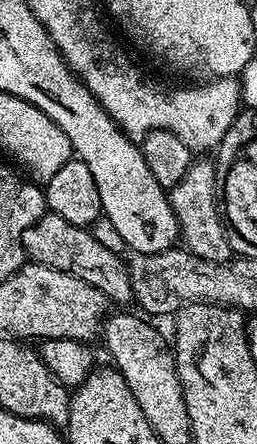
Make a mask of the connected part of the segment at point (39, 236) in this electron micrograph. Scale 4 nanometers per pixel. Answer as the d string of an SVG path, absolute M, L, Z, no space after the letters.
M46 212L34 226L23 232L23 246L25 255L33 263L82 276L92 286L105 292L109 301L129 299L131 273L127 270L125 261L123 264L123 257L106 249L106 246L92 236L88 228L76 227L60 215Z

